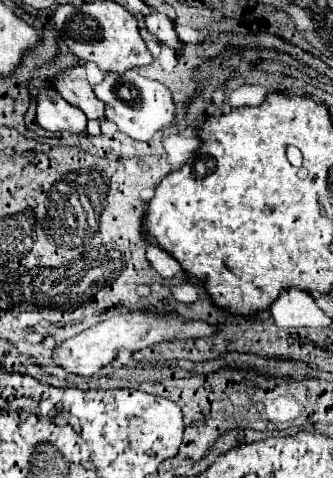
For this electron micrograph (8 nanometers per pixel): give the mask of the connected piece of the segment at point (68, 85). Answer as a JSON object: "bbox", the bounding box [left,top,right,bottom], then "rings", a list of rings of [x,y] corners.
{"bbox":[53,63,105,119],"rings":[[[85,63],[59,71],[53,79],[53,87],[65,101],[77,105],[89,119],[105,119],[103,101],[99,101],[85,77]]]}

